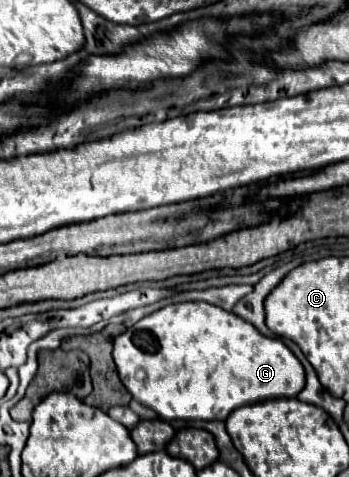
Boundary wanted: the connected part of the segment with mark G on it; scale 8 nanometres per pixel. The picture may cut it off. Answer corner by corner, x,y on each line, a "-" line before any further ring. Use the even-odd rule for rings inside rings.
208,302
170,304
142,318
114,338
112,358
134,400
152,408
164,420
226,420
234,408
270,398
294,398
304,388
304,368
282,340
262,336
234,312

